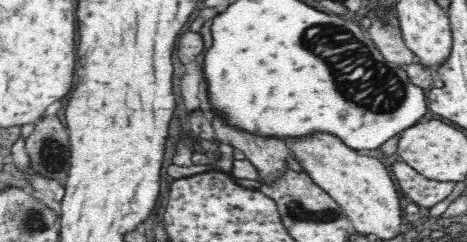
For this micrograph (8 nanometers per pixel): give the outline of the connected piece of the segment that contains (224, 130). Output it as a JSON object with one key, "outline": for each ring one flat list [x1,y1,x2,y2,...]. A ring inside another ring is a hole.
{"outline":[[219,115,213,117,212,128,214,128,214,138,217,142,230,144,244,152,246,158,259,171,261,184,272,183,282,175,283,171,289,170,285,166,285,160,292,155,292,152,285,146,283,140,243,132,225,124]]}

